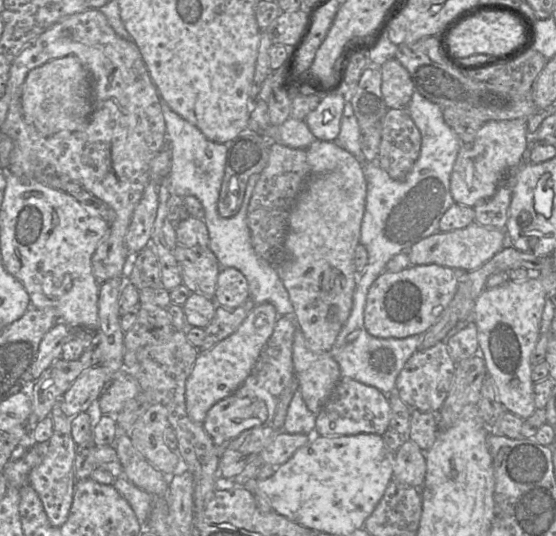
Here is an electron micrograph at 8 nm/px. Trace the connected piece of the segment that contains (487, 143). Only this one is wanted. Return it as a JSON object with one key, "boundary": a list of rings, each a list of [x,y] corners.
{"boundary":[[[491,120],[482,124],[470,144],[462,144],[450,176],[450,191],[456,204],[474,207],[492,197],[507,171],[526,160],[526,120]]]}

